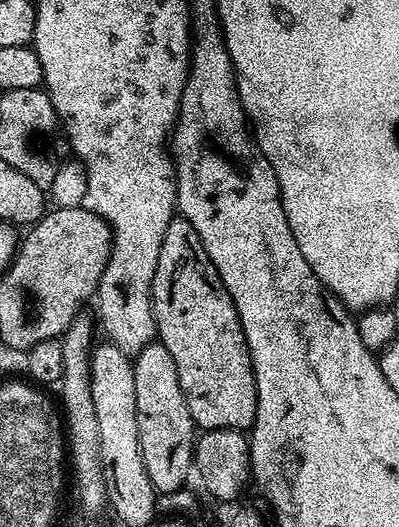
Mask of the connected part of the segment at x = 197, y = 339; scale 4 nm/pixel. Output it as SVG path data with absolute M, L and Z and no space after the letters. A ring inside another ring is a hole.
M176 217L169 221L169 229L165 229L165 241L161 245L161 253L157 257L157 269L153 273L153 285L151 286L151 308L155 314L155 329L157 332L158 342L169 349L169 354L173 356L173 365L177 365L177 377L181 381L183 396L187 399L191 420L195 422L196 428L203 431L212 431L213 429L233 429L234 431L246 432L255 423L257 417L257 385L255 384L255 374L251 364L251 354L247 348L247 342L241 329L241 321L237 317L237 309L217 273L213 269L213 261L209 261L209 253L205 253L205 245L201 245L201 236L197 229L188 219Z

